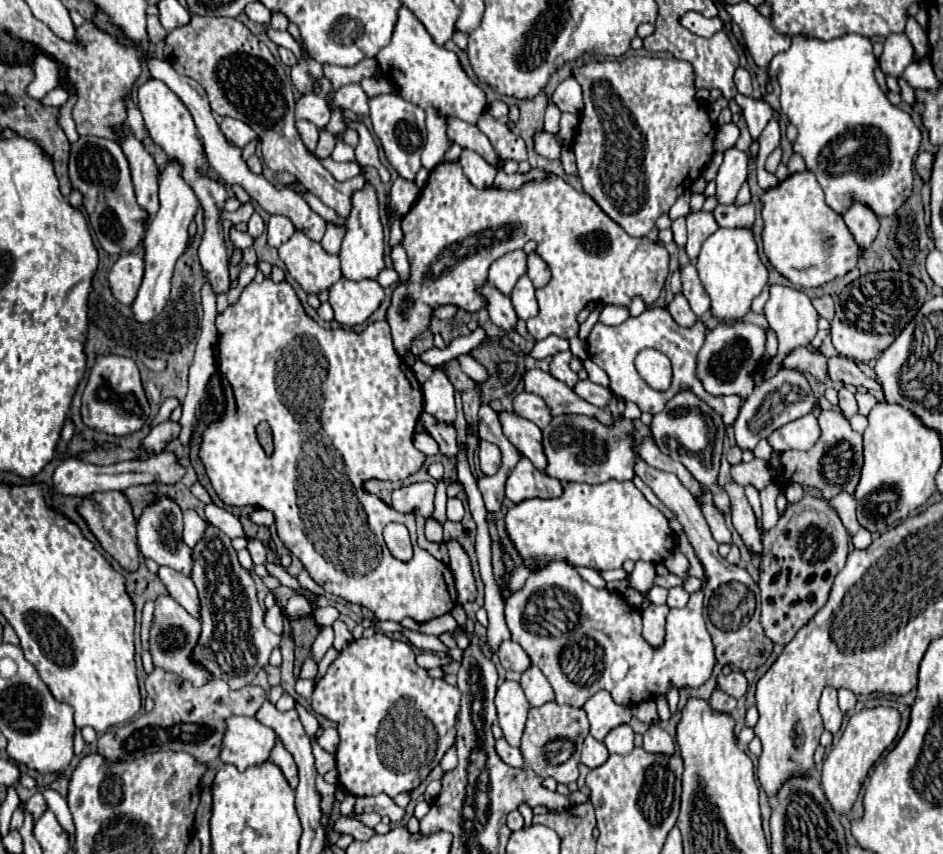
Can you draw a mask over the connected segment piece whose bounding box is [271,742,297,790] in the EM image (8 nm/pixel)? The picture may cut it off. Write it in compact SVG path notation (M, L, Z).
M277 742L277 746L271 752L271 762L279 766L279 770L283 772L285 780L289 782L289 786L295 790L297 788L297 764L293 760L293 756L283 748L281 742Z

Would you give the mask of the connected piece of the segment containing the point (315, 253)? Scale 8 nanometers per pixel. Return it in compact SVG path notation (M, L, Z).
M295 232L289 242L281 244L278 254L289 274L309 294L327 292L341 278L339 256L327 254L319 242L309 240L303 232Z

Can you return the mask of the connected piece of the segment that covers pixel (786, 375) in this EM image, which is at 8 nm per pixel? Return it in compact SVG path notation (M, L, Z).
M783 368L771 380L757 384L753 394L743 402L739 416L733 424L737 446L743 450L753 450L761 438L767 438L773 430L781 428L783 424L813 412L813 408L815 408L815 396L813 396L807 376L803 372Z

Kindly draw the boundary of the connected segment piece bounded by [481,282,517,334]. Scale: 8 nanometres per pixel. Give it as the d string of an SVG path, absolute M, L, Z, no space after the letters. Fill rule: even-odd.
M489 282L481 288L481 294L489 300L487 302L487 310L489 310L489 316L491 316L493 324L503 328L507 334L515 332L517 314L515 314L515 308L511 304L511 298L503 296L501 292L497 292L497 288L493 288Z

